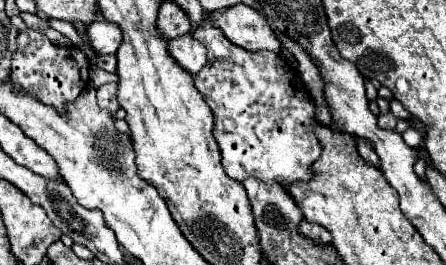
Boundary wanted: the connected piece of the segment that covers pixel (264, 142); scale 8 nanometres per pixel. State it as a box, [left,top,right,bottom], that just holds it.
[194,20,320,182]

